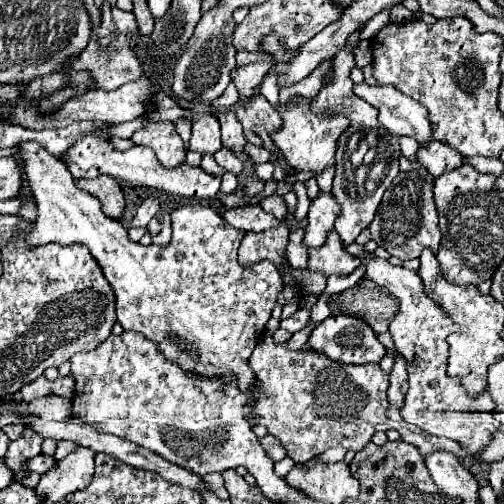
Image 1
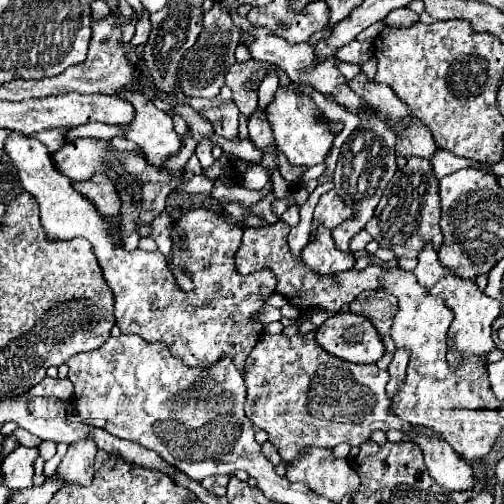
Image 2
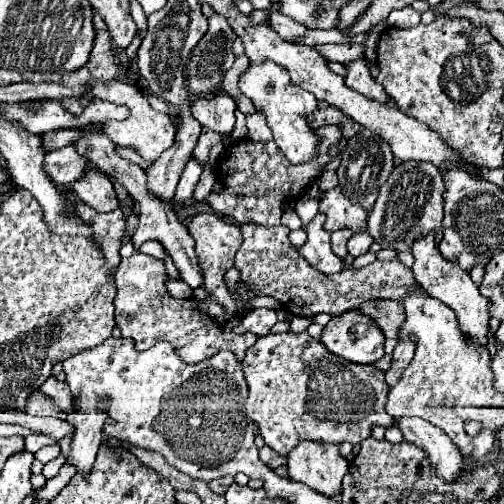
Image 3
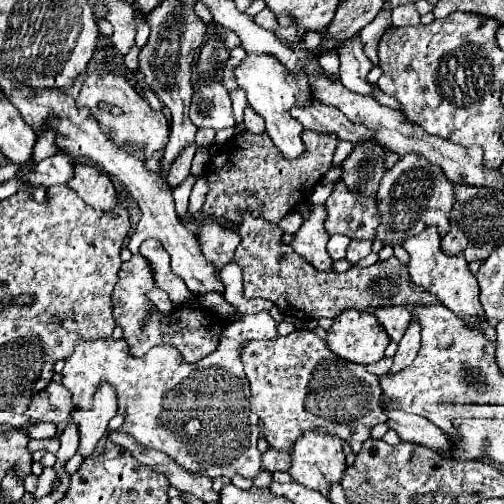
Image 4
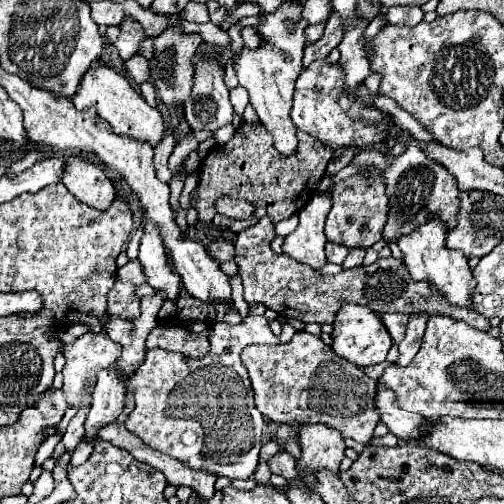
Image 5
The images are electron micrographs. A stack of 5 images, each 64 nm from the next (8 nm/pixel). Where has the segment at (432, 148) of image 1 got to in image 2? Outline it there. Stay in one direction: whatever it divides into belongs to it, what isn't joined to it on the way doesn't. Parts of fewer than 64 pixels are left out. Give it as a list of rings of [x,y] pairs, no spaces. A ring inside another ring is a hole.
[[[438,150],[438,152],[432,156],[430,162],[432,162],[432,166],[434,166],[436,178],[444,178],[446,174],[456,172],[456,170],[460,170],[460,168],[476,168],[476,170],[480,170],[480,172],[492,174],[486,166],[482,168],[482,164],[472,162],[472,160],[466,160],[466,158],[458,158],[458,156],[454,156],[452,152],[446,152],[446,150]]]

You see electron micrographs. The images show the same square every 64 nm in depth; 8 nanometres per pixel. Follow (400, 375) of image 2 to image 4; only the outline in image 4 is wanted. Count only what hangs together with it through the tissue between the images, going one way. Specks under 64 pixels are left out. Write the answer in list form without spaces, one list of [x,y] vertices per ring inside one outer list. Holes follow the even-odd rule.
[[[412,322],[404,334],[404,338],[398,342],[398,352],[394,356],[394,364],[392,364],[392,370],[390,374],[406,368],[412,364],[412,360],[416,358],[418,354],[418,348],[420,348],[420,324]]]

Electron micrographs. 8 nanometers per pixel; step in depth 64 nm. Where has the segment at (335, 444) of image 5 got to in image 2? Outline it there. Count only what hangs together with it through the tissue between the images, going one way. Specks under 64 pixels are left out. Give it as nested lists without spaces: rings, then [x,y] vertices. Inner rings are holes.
[[[310,448],[304,456],[288,462],[286,476],[290,482],[304,482],[316,494],[340,502],[344,492],[358,490],[360,480],[346,458],[334,458],[332,448]]]

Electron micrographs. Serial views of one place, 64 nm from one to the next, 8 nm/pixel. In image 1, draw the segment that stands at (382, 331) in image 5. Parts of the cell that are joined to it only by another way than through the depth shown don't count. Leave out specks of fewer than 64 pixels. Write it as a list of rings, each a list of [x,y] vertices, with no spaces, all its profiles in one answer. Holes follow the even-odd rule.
[[[338,314],[338,316],[330,316],[324,322],[320,322],[316,326],[316,330],[312,332],[306,348],[318,350],[322,354],[326,354],[332,360],[338,362],[346,362],[346,364],[368,364],[368,362],[380,362],[382,356],[386,354],[386,348],[378,342],[376,332],[360,318],[356,316],[348,316],[348,314]]]

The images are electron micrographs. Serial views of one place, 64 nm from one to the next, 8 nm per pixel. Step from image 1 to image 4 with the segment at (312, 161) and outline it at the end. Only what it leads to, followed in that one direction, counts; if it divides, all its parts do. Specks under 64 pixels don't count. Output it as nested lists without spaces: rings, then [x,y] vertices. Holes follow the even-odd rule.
[[[246,54],[246,58],[234,68],[238,86],[242,90],[246,90],[248,94],[248,102],[250,106],[256,110],[256,114],[260,114],[266,122],[266,132],[272,138],[274,146],[288,158],[288,160],[296,160],[302,152],[304,152],[304,142],[300,138],[302,134],[302,124],[298,124],[298,120],[294,120],[290,116],[290,108],[294,102],[302,102],[308,98],[308,90],[304,82],[298,82],[294,72],[288,72],[288,68],[284,64],[280,64],[280,60],[274,60],[274,56],[270,54]]]

